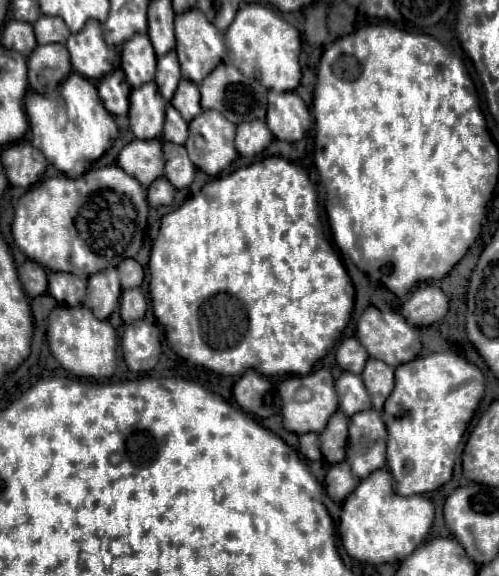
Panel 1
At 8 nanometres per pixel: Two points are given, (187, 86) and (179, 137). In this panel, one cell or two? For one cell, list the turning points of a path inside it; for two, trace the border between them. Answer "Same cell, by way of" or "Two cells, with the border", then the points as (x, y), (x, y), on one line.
Two cells, with the border (169, 103), (172, 104), (180, 112), (180, 115), (183, 115), (184, 121), (186, 121), (186, 123), (188, 124)

